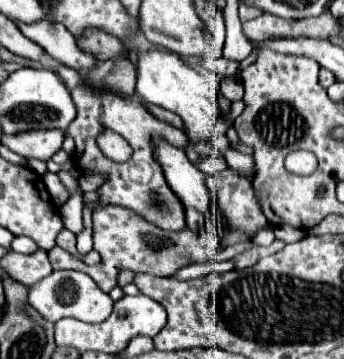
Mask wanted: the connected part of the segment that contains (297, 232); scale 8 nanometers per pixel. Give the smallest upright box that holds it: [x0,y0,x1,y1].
[275,227,307,243]

